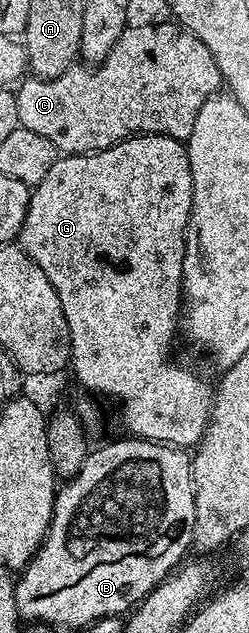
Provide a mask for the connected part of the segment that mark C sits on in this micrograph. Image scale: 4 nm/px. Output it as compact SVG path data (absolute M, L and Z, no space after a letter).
M169 21L143 27L127 26L103 63L93 69L73 65L55 79L26 77L16 87L18 122L40 137L48 137L59 152L67 155L88 155L116 145L131 135L167 135L183 141L189 139L196 113L211 95L219 94L222 74L208 49L190 31Z

